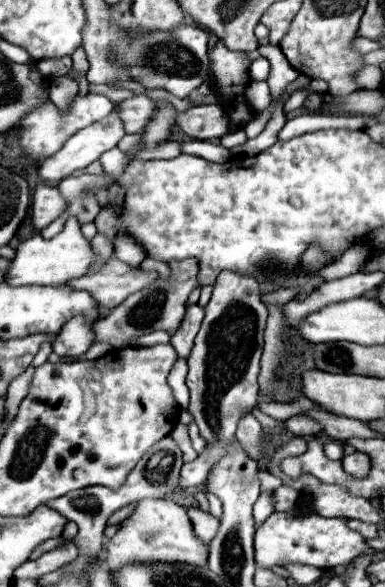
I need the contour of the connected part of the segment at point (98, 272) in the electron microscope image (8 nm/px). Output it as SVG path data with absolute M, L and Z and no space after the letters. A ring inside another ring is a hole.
M110 259L104 265L96 265L88 277L80 277L76 281L68 281L66 285L72 289L84 289L92 293L92 299L100 307L114 309L128 295L140 291L142 287L156 281L156 273L144 273L142 269L132 269L118 259Z

